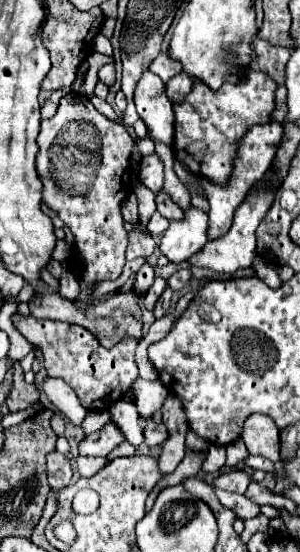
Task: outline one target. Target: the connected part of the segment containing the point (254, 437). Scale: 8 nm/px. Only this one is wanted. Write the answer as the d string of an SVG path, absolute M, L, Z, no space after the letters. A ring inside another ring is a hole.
M255 413L245 421L241 439L245 441L247 451L251 455L267 457L273 463L277 463L281 459L279 457L279 449L281 449L279 433L281 433L279 427L267 415Z

